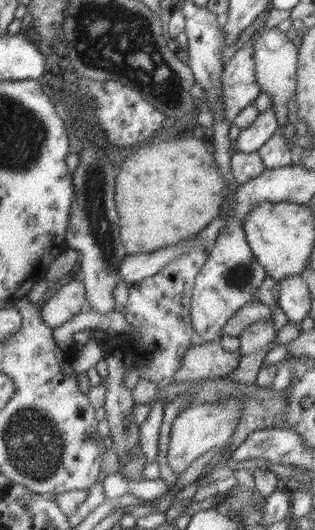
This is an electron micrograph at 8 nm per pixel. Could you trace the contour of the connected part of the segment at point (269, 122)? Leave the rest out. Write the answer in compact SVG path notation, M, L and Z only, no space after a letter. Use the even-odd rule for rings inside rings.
M274 108L268 111L259 111L254 123L241 129L235 140L235 149L238 152L257 152L267 140L278 133L278 122Z

